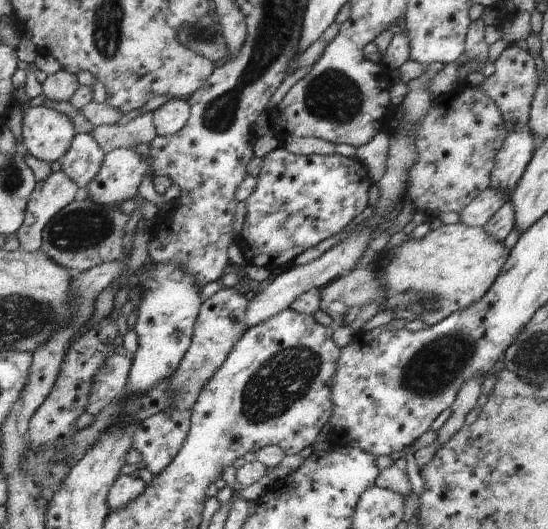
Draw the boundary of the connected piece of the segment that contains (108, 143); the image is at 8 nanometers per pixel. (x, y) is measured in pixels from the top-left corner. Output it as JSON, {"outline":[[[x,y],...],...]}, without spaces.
{"outline":[[[146,112],[129,123],[112,126],[97,126],[91,131],[97,143],[108,154],[117,148],[135,149],[137,145],[149,145],[157,136],[154,127],[154,112]]]}

